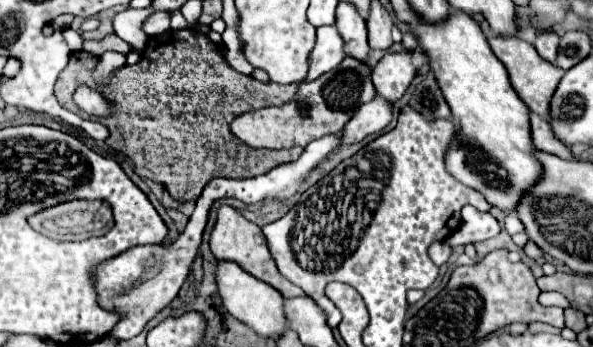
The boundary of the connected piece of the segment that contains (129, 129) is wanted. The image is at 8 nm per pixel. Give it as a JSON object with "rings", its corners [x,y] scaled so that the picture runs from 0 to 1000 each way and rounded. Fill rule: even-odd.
{"rings":[[[325,86],[278,92],[265,104],[261,121],[255,115],[245,133],[241,167],[234,184],[207,190],[204,202],[194,207],[191,236],[170,254],[170,271],[180,282],[180,294],[191,311],[184,334],[170,340],[170,352],[187,380],[187,392],[177,409],[184,427],[214,444],[224,461],[228,496],[238,513],[251,513],[258,524],[275,530],[295,576],[329,582],[356,513],[376,513],[376,507],[393,519],[430,513],[430,507],[450,501],[454,490],[474,473],[494,467],[508,450],[511,438],[508,427],[494,427],[494,432],[423,427],[417,415],[406,415],[386,375],[386,357],[393,352],[393,340],[400,340],[417,317],[474,305],[487,294],[497,277],[501,248],[504,242],[484,242],[484,248],[460,242],[460,236],[440,242],[423,219],[400,213],[383,190],[379,167],[369,161],[366,133],[359,133],[359,121],[339,92],[325,92]]]}

